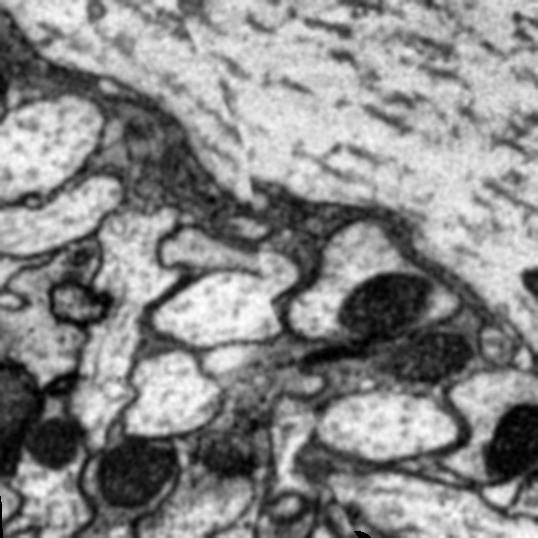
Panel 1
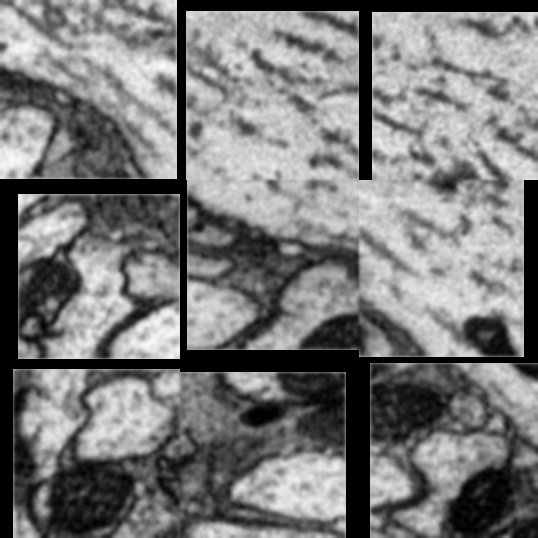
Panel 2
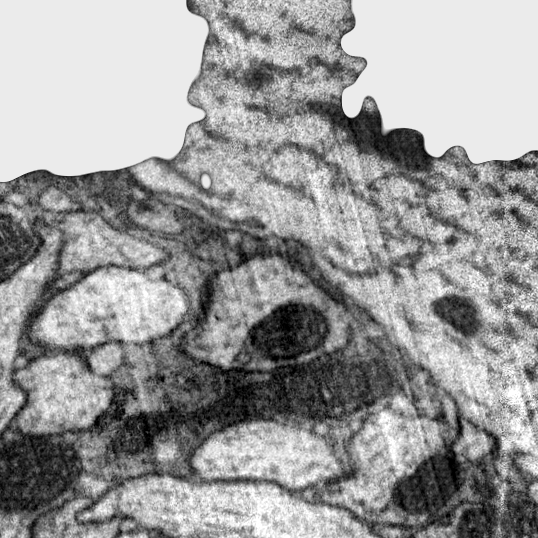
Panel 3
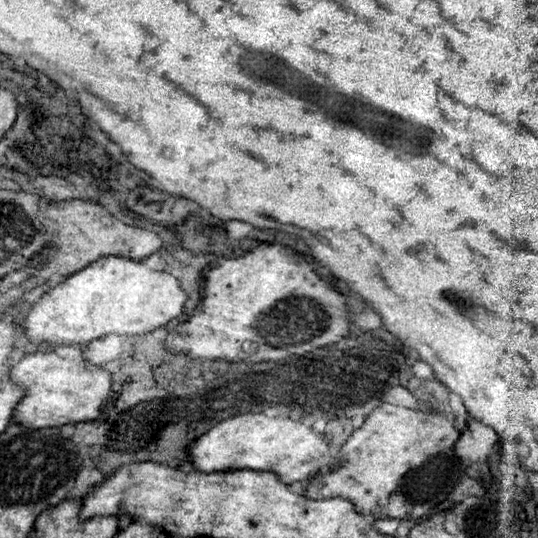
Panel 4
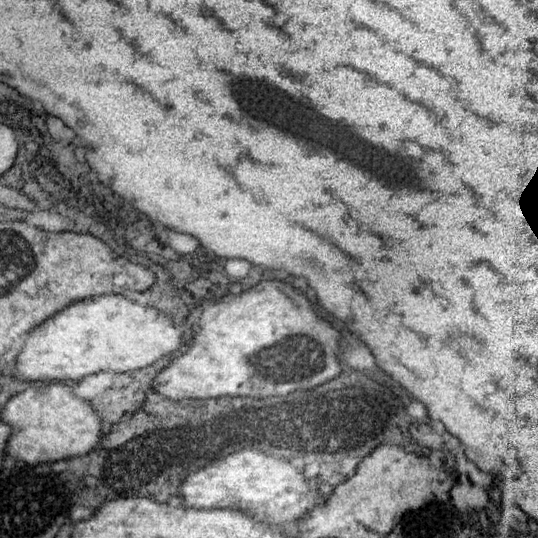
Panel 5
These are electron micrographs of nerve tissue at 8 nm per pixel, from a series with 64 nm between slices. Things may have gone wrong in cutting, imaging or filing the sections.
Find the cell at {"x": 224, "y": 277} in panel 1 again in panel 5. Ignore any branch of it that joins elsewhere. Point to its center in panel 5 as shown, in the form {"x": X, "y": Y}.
{"x": 108, "y": 333}

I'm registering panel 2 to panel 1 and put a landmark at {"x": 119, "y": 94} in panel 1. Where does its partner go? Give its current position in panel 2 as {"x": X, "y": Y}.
{"x": 75, "y": 101}

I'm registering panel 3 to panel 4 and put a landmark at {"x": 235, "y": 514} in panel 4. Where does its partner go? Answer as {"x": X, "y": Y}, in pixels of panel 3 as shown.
{"x": 230, "y": 524}

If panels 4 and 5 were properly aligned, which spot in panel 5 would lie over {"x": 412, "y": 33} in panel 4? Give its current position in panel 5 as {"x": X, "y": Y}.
{"x": 420, "y": 73}

